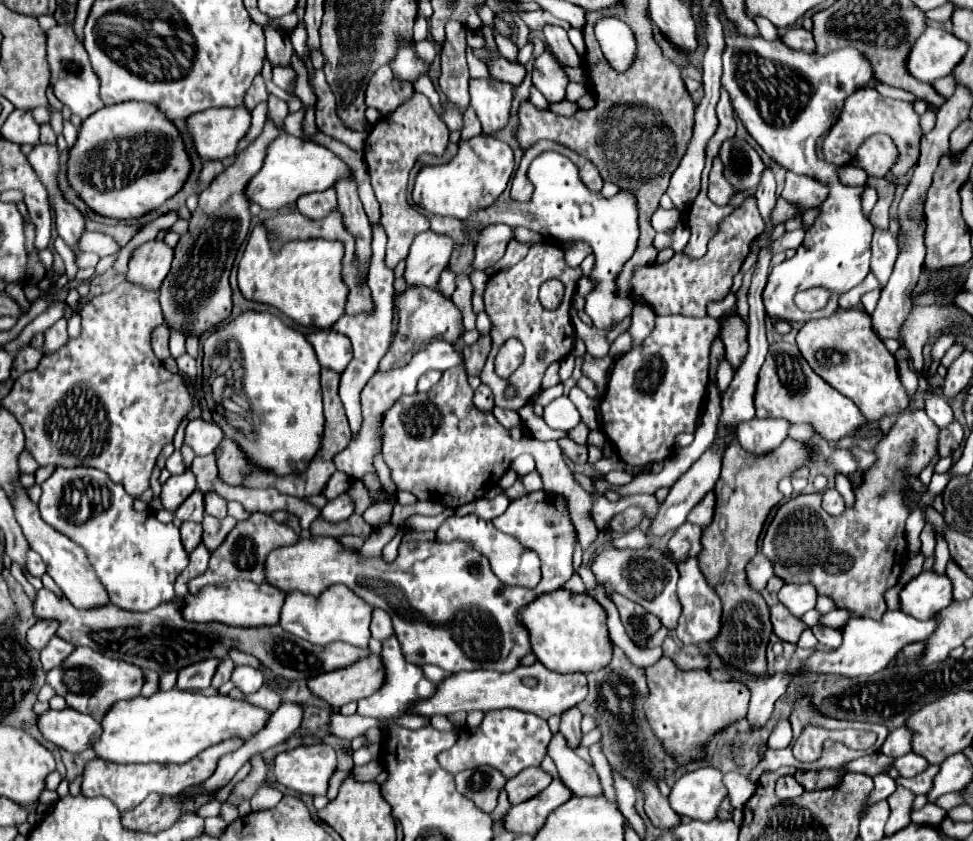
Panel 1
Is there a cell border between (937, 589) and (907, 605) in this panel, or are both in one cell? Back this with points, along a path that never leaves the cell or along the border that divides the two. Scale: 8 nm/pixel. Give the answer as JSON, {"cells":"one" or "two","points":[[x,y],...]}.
{"cells":"one","points":[[925,602]]}

